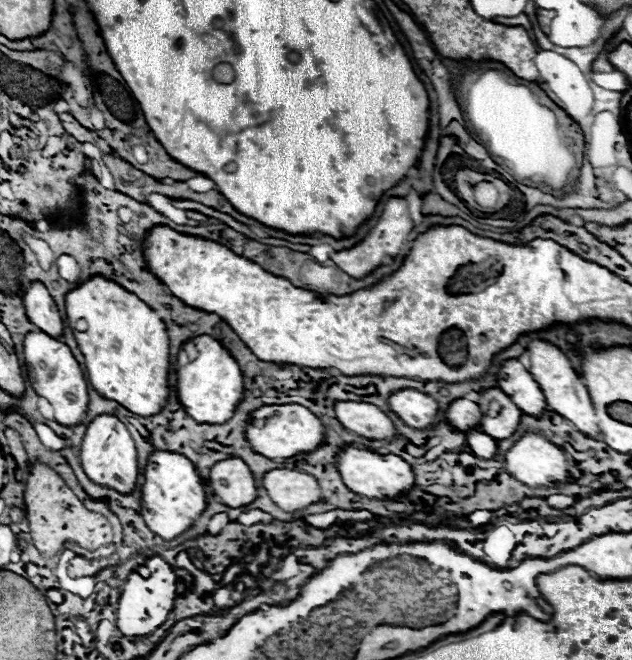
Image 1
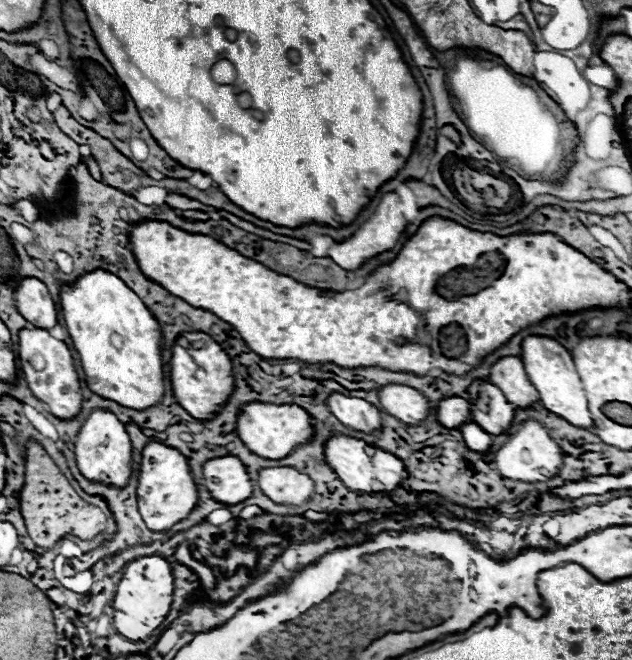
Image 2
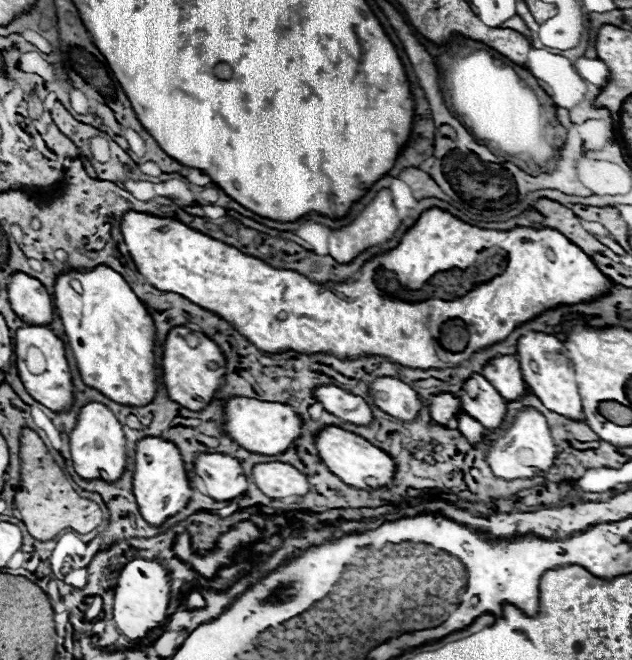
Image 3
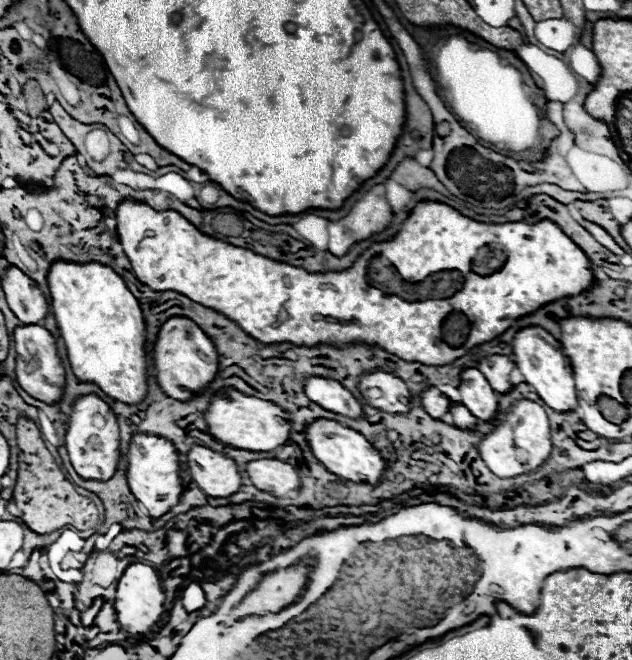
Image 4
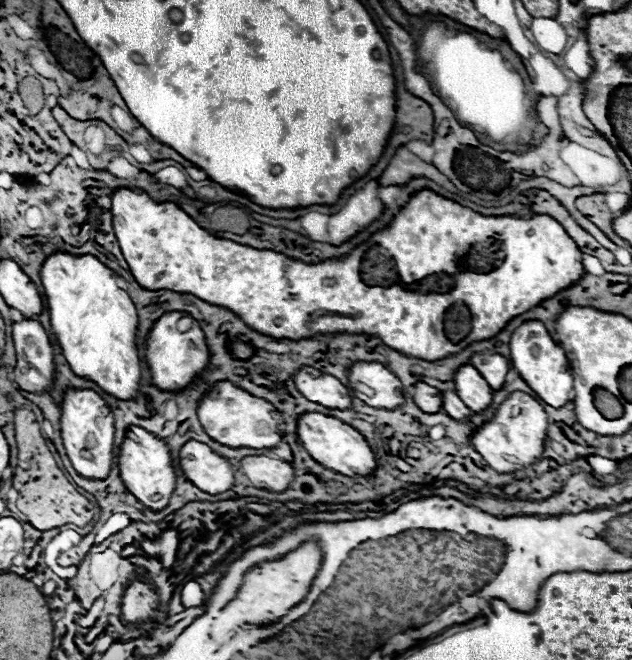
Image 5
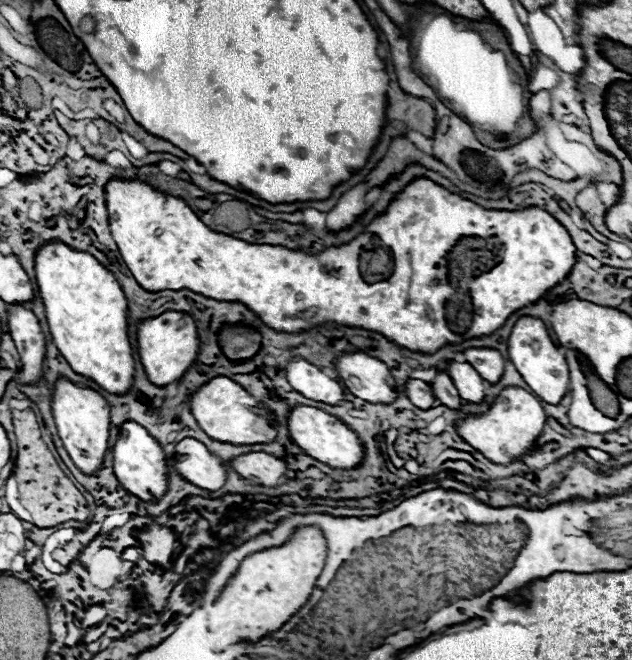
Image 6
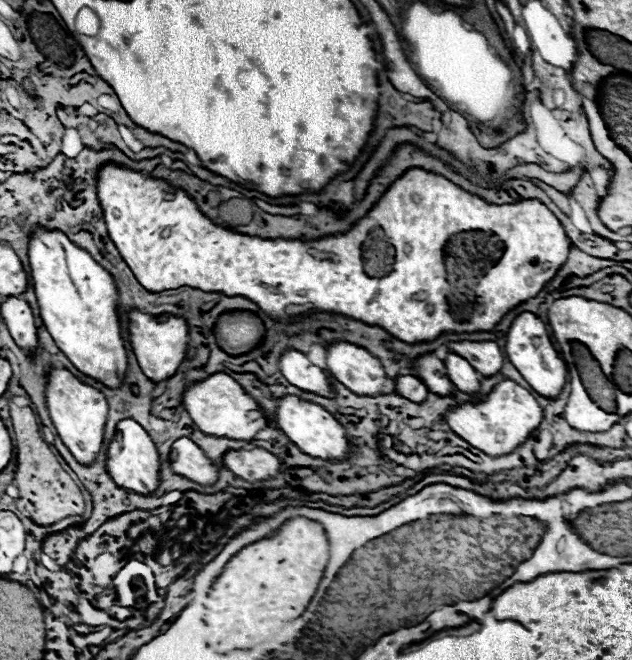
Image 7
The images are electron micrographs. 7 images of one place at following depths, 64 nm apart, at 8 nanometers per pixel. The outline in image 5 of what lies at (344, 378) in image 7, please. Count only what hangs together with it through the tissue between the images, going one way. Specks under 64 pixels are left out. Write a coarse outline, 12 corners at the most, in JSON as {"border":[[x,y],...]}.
{"border":[[356,362],[352,394],[372,408],[406,402],[402,382],[378,362]]}

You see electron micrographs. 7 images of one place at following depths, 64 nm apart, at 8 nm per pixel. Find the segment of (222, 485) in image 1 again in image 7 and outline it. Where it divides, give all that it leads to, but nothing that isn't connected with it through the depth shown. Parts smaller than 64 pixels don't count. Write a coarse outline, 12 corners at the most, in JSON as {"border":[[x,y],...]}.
{"border":[[190,438],[170,452],[172,470],[196,484],[214,486],[218,466]]}

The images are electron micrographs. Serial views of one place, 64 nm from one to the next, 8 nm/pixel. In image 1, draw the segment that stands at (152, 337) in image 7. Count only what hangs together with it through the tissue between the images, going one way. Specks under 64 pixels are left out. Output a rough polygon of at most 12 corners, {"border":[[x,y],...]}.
{"border":[[212,336],[178,352],[178,398],[222,424],[244,398],[238,362]]}

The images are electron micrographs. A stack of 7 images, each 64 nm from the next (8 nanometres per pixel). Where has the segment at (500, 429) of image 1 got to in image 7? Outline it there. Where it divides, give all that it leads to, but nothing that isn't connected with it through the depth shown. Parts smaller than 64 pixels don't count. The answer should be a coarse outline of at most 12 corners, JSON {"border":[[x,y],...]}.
{"border":[[446,356],[446,370],[460,392],[476,394],[482,376],[468,360]]}

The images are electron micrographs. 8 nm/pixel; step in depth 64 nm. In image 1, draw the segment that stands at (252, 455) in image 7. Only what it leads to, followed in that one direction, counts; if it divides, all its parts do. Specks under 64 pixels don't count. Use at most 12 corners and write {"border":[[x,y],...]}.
{"border":[[276,468],[264,488],[286,512],[322,498],[310,474]]}

